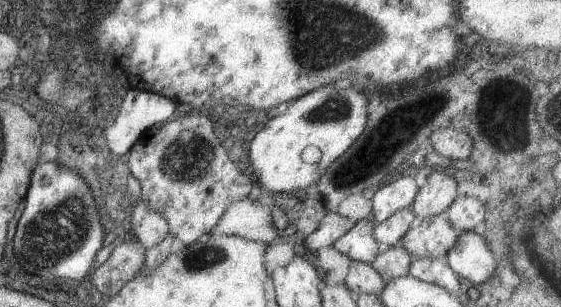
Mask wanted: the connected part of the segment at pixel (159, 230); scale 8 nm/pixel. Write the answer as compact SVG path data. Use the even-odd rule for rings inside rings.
M141 198L132 204L130 235L146 250L161 242L169 233L167 221L148 207Z

